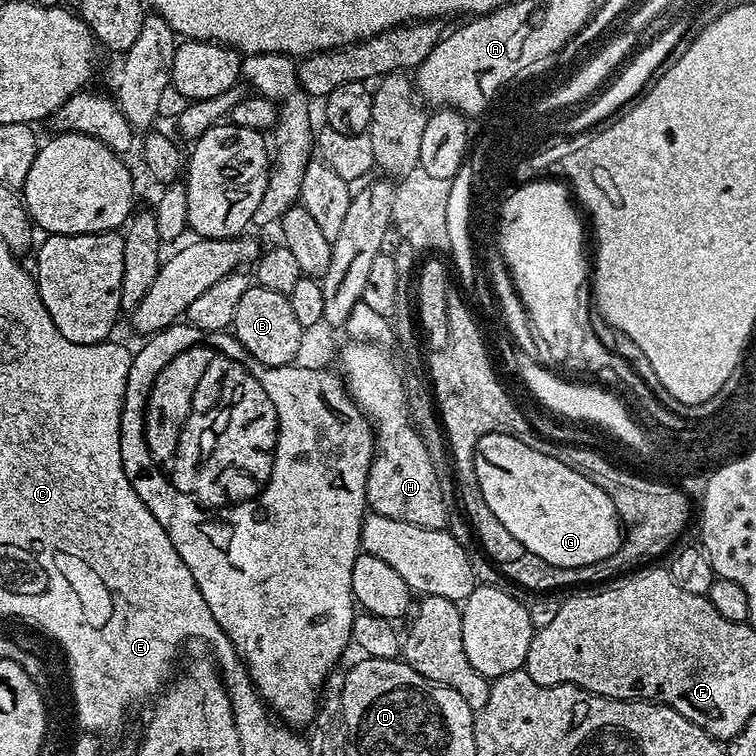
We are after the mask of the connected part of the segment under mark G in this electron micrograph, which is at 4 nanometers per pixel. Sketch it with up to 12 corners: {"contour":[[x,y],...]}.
{"contour":[[510,434],[476,444],[484,507],[523,551],[590,566],[620,549],[614,502]]}

